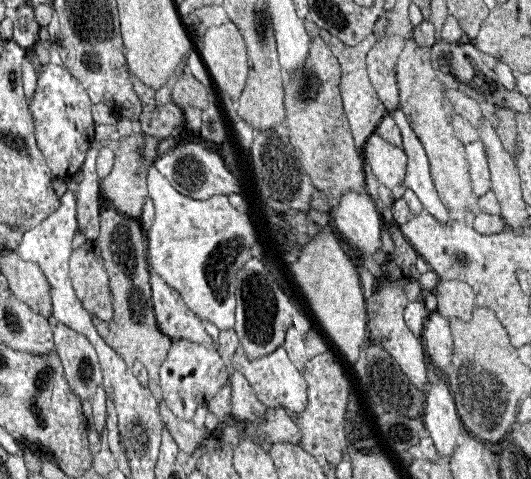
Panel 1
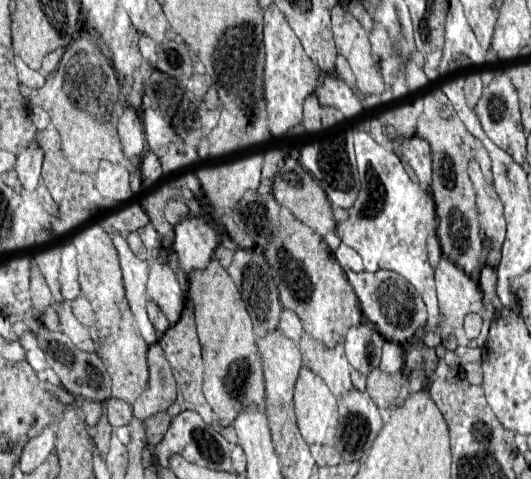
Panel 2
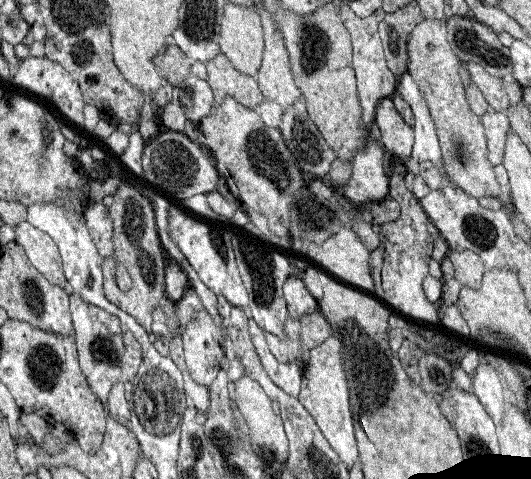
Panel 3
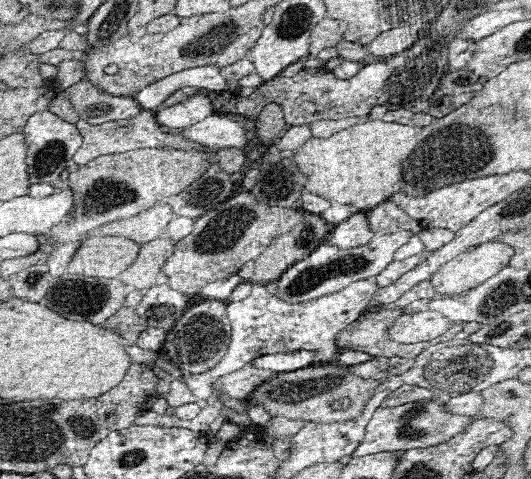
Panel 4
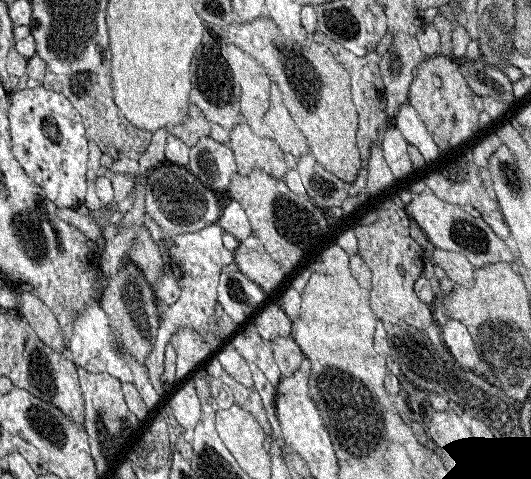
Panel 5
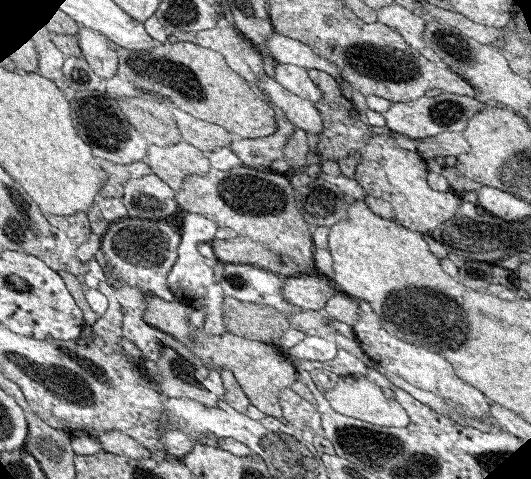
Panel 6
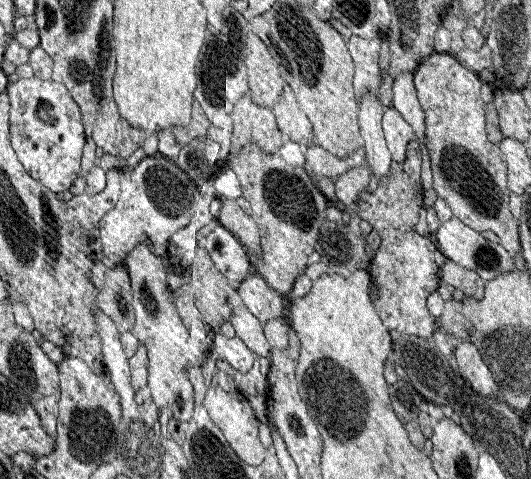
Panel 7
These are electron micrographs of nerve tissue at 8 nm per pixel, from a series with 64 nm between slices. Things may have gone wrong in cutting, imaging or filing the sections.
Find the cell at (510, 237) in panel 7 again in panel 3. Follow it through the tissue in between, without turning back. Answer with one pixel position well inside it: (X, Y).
(433, 63)

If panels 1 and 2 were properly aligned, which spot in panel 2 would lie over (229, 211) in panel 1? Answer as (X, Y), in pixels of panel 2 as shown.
(363, 254)

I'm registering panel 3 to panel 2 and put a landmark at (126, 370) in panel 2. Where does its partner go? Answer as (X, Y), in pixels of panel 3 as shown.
(427, 47)

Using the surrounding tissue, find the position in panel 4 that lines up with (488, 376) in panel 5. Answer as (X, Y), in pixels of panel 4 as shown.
(431, 13)

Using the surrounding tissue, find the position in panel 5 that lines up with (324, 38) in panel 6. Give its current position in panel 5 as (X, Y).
(444, 133)

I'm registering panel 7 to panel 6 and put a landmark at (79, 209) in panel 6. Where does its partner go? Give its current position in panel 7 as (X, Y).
(143, 122)

